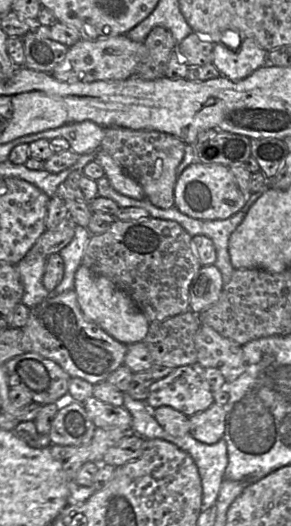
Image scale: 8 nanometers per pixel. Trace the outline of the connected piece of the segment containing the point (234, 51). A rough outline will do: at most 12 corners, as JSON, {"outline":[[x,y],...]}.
{"outline":[[251,37],[238,48],[215,43],[212,64],[239,82],[268,62]]}

